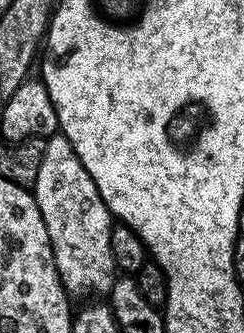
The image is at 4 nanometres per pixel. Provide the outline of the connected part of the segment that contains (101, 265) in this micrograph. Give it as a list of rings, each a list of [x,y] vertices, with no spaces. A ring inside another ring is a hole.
[[[62,135],[46,138],[45,155],[41,155],[41,171],[33,187],[35,202],[45,219],[55,270],[68,294],[91,299],[94,293],[110,294],[117,276],[109,235],[113,218],[97,191],[97,183],[89,179],[89,171],[77,159],[73,143]]]

